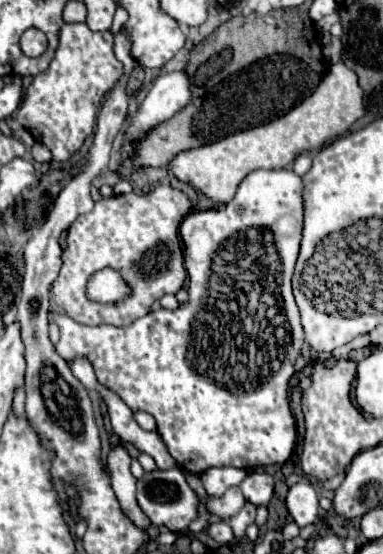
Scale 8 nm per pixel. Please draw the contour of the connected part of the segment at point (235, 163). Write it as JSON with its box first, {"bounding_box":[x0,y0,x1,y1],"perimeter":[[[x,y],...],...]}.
{"bounding_box":[171,62,363,204],"perimeter":[[[342,62],[329,66],[317,90],[305,98],[299,106],[289,110],[285,116],[231,134],[219,142],[205,144],[195,150],[185,150],[177,154],[171,162],[171,172],[177,180],[191,184],[195,190],[205,194],[217,204],[227,204],[233,200],[239,182],[257,168],[285,168],[301,152],[319,150],[335,138],[343,136],[355,120],[363,116],[363,90],[357,84],[357,74]]]}

